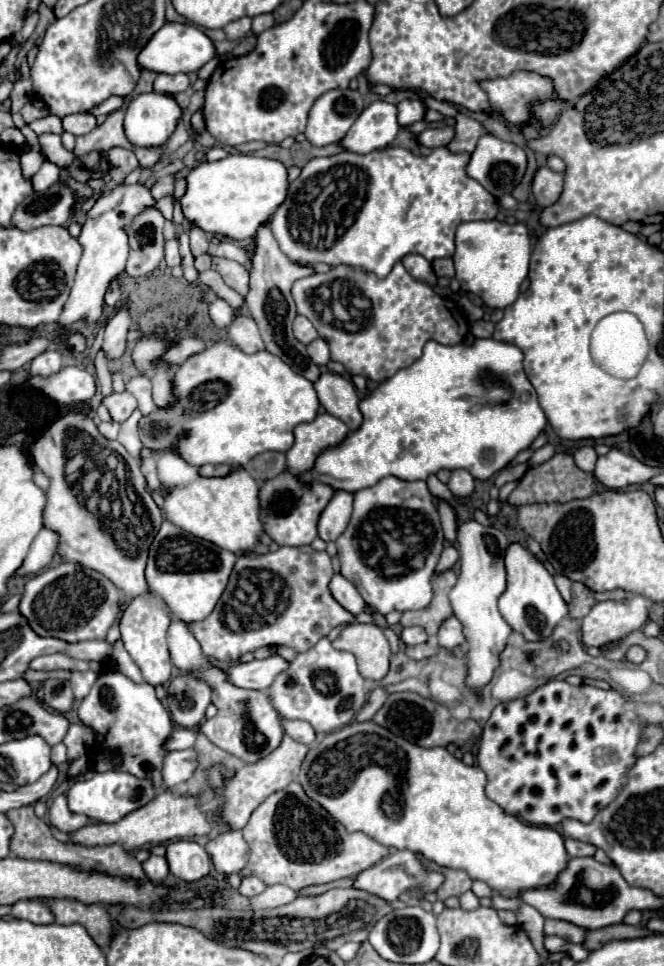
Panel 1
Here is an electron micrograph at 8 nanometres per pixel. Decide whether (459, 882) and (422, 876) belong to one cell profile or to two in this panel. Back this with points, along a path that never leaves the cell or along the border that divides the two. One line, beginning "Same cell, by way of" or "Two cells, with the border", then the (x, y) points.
Two cells, with the border (422, 860), (429, 868), (437, 869), (444, 872), (445, 881), (444, 884), (440, 887), (440, 889), (438, 889), (437, 894)

